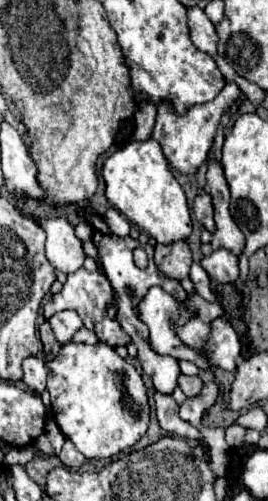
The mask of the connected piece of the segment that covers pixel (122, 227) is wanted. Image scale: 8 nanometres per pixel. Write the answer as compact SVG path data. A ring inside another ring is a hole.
M109 208L109 210L105 212L103 220L107 222L109 230L111 230L113 234L117 234L117 236L127 236L127 234L129 234L129 230L131 230L129 220L127 220L123 214L119 214L115 208Z

